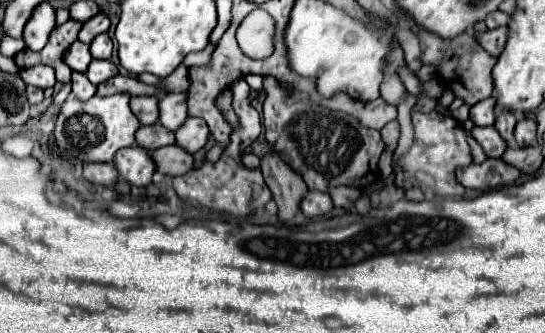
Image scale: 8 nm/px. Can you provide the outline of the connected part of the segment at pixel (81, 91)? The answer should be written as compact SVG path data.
M72 72L72 94L74 94L78 100L86 102L86 100L90 100L90 98L96 94L96 86L90 84L90 80L88 80L84 74Z

